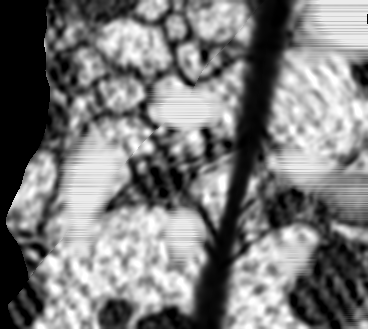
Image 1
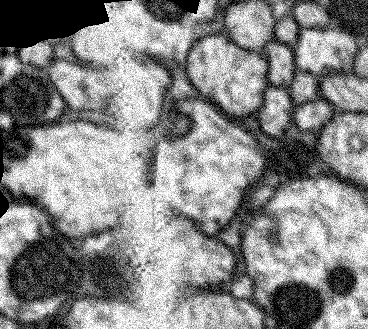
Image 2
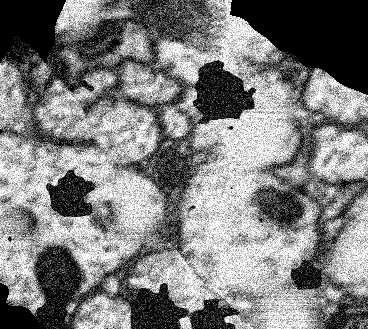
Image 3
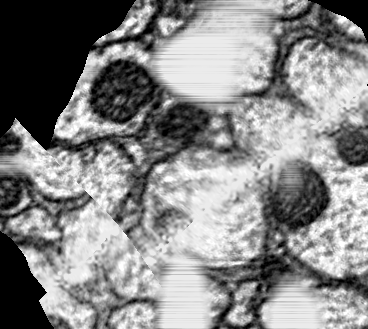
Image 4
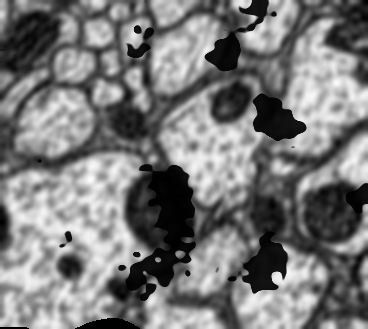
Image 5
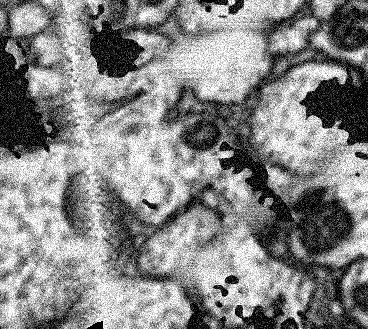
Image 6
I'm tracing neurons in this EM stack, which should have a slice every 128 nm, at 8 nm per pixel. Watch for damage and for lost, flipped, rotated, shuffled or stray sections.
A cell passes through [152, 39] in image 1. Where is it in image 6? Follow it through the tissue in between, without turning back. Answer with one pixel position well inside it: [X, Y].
[23, 21]

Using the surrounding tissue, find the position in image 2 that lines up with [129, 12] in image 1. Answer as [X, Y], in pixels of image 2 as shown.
[327, 18]

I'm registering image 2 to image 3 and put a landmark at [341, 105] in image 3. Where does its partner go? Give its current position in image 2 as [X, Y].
[159, 44]

